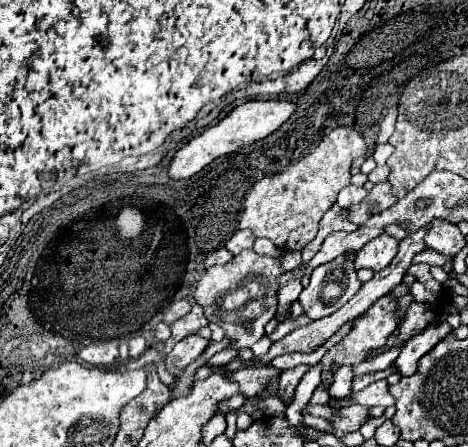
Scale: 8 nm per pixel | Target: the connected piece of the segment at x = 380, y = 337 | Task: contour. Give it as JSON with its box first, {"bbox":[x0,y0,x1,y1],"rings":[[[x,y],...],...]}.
{"bbox":[318,296,396,386],"rings":[[[382,296],[380,300],[376,300],[374,306],[370,306],[368,312],[364,312],[362,316],[358,316],[358,318],[352,320],[354,326],[352,326],[352,330],[344,336],[344,340],[340,340],[338,344],[334,344],[334,346],[322,356],[322,360],[318,362],[318,366],[322,368],[322,384],[324,384],[324,386],[328,386],[334,366],[362,362],[362,360],[366,360],[368,350],[380,348],[380,346],[386,342],[386,338],[392,334],[392,330],[394,330],[394,326],[396,326],[396,324],[394,324],[394,322],[396,322],[394,310],[396,310],[396,300],[390,298],[390,296]]]}

